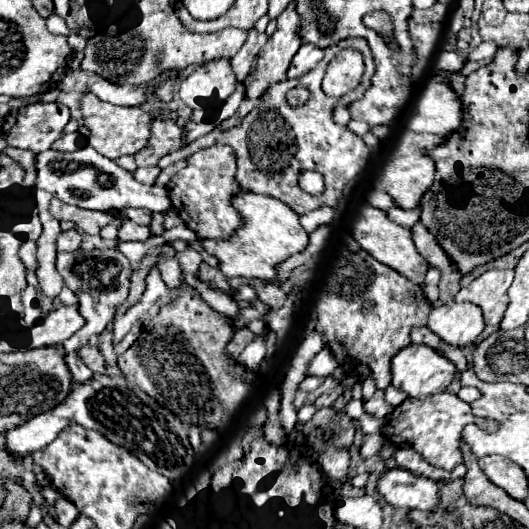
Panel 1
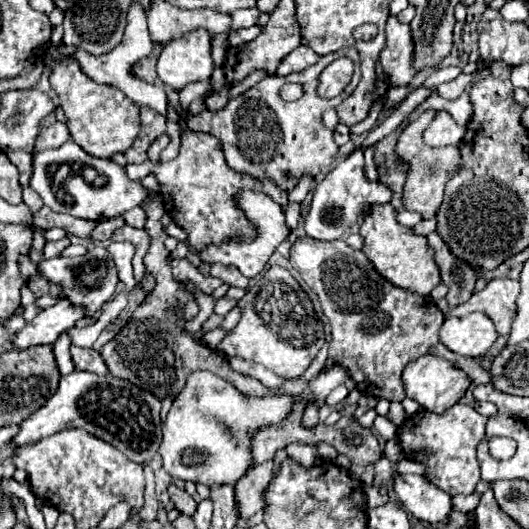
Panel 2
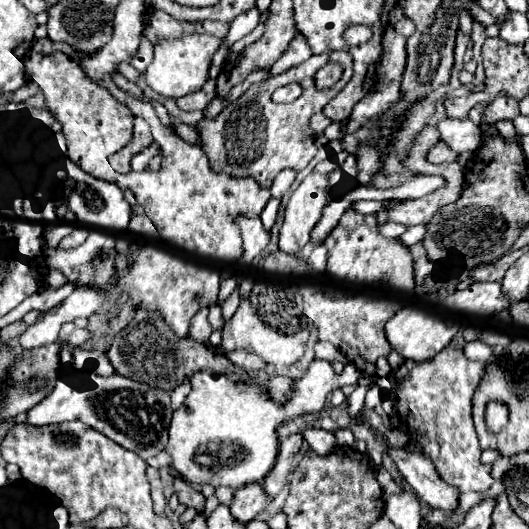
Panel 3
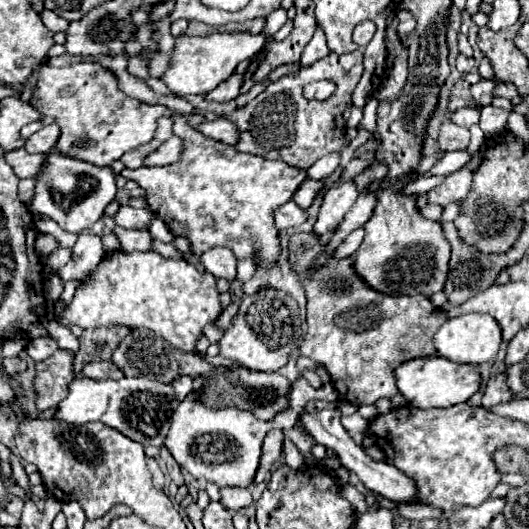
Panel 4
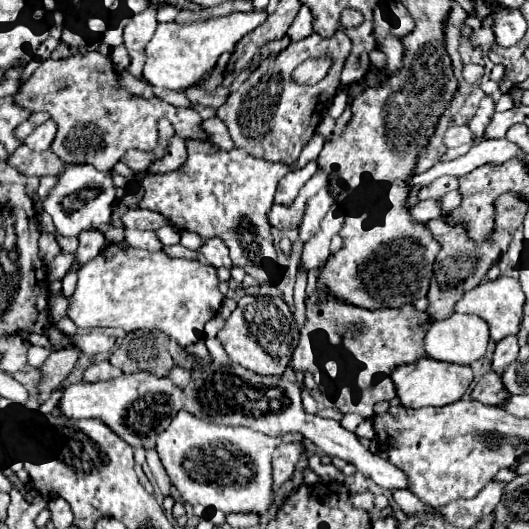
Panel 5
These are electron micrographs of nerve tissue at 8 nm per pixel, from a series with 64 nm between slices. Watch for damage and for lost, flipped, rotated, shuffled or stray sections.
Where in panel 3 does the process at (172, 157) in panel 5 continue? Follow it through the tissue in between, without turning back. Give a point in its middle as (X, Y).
(140, 161)

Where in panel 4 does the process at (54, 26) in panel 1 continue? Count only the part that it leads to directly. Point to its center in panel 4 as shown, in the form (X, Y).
(55, 24)

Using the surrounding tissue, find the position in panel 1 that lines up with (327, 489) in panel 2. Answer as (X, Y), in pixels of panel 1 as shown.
(295, 488)

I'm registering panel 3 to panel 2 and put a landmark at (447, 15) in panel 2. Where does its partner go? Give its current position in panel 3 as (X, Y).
(453, 35)

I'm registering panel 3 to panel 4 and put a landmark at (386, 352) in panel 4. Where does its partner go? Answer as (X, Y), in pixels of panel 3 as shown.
(375, 310)

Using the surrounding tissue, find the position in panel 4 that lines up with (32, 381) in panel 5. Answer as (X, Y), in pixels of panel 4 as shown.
(39, 381)

